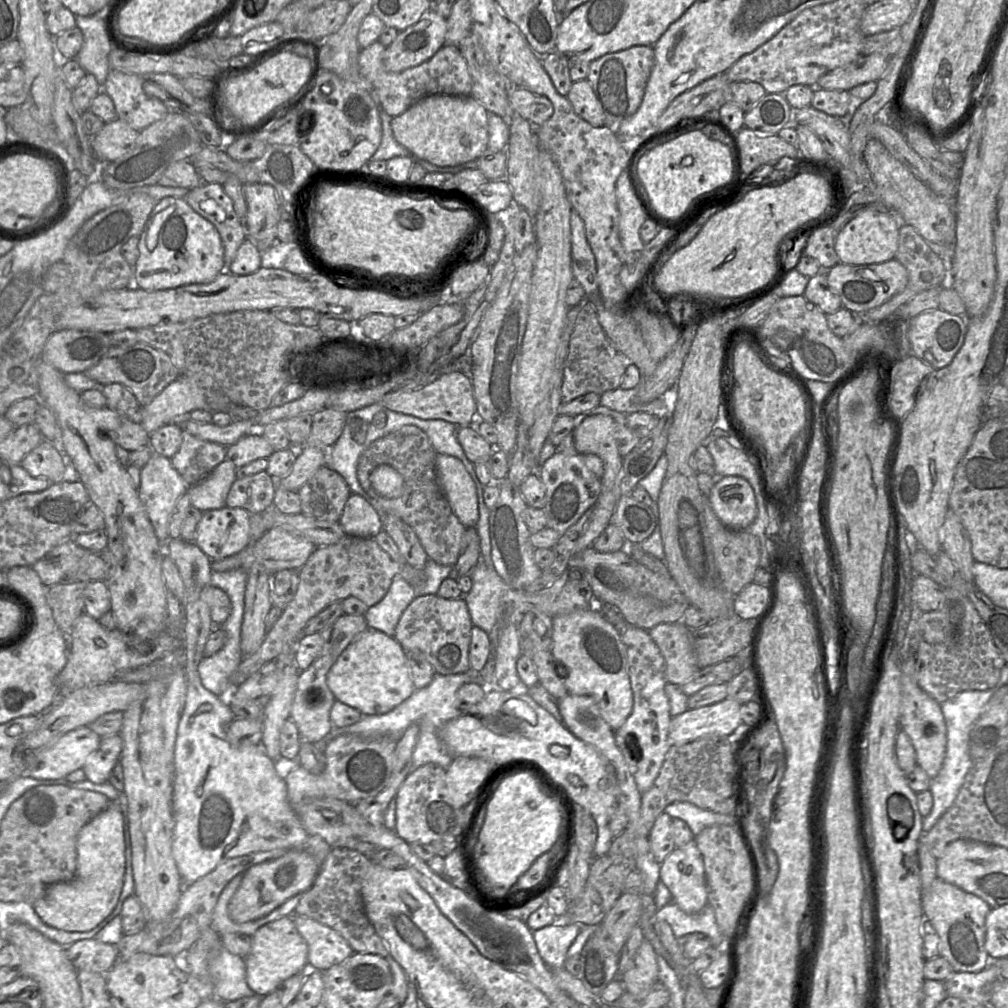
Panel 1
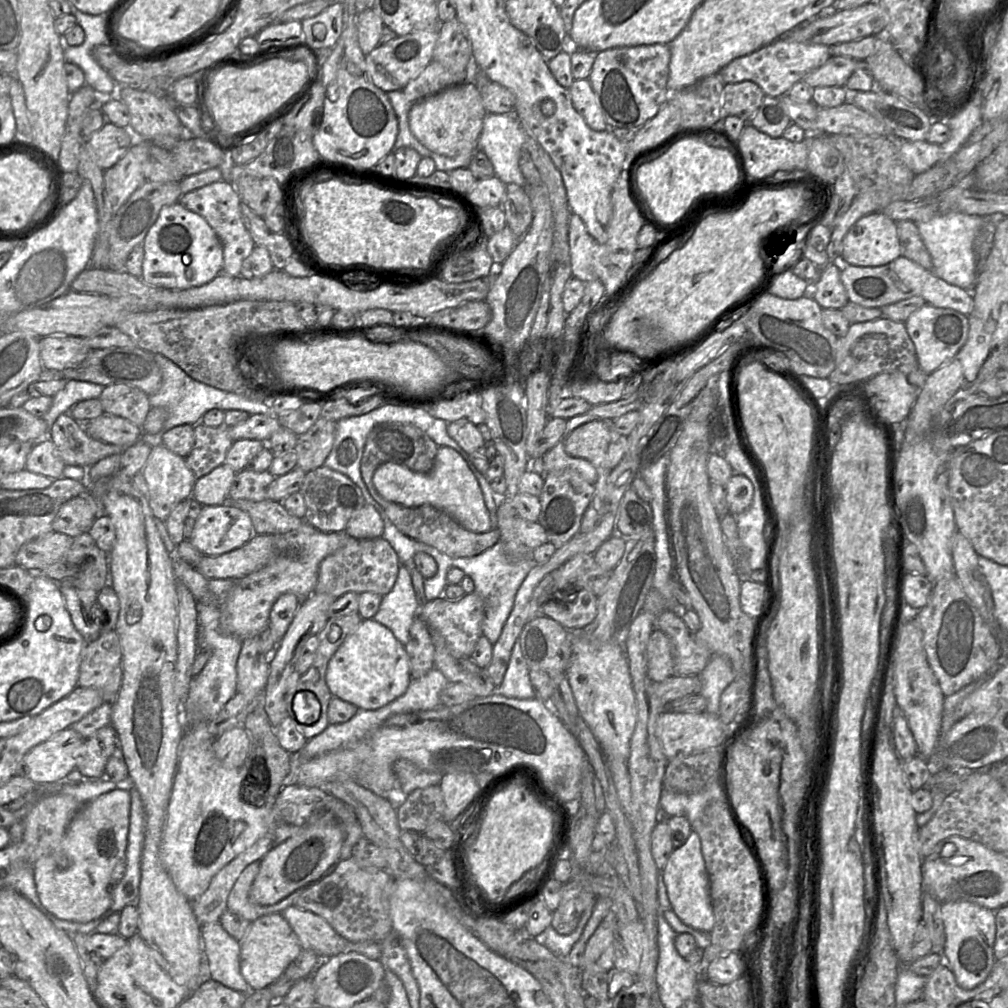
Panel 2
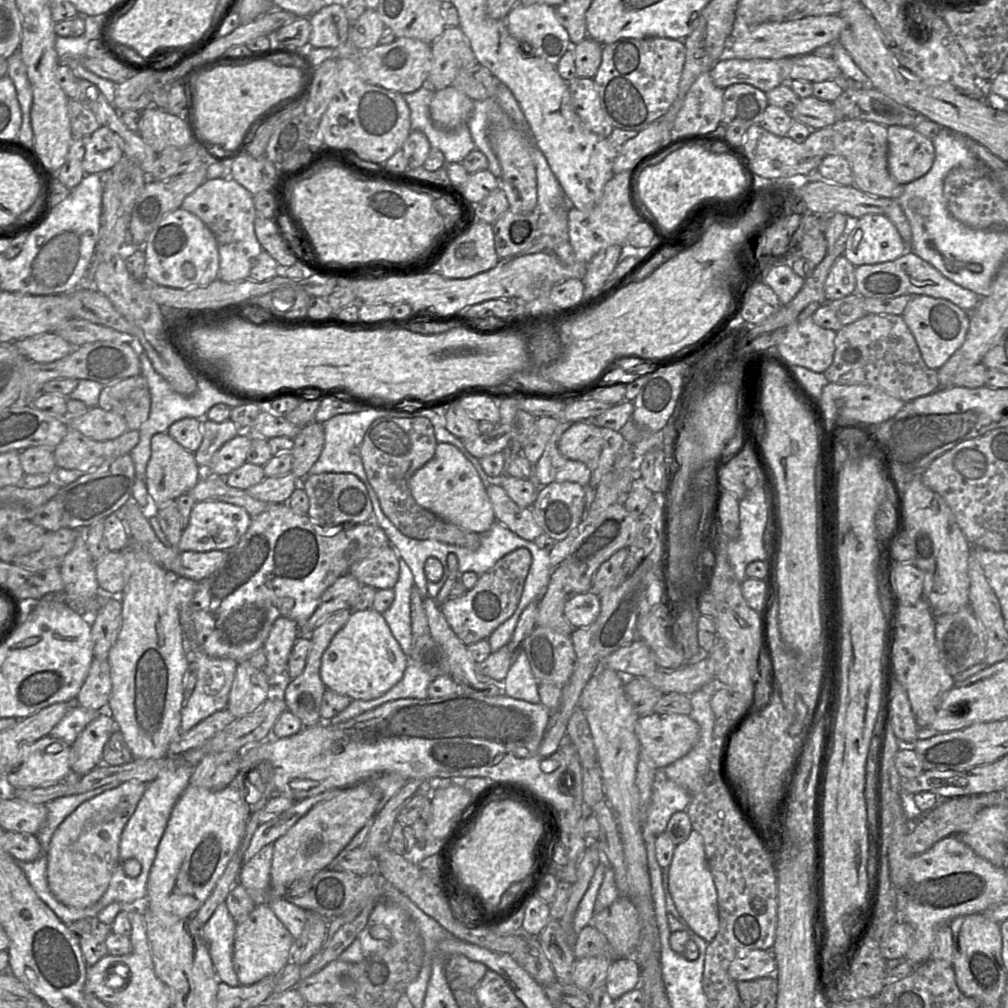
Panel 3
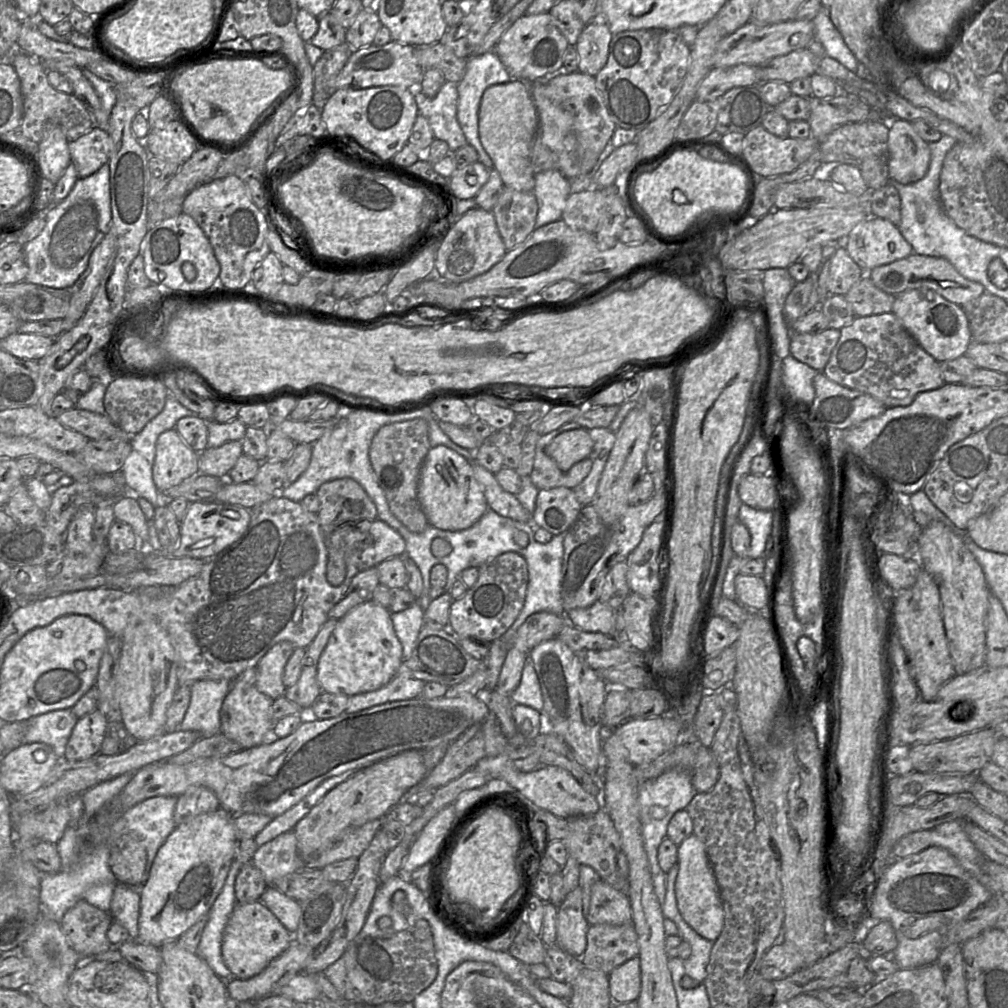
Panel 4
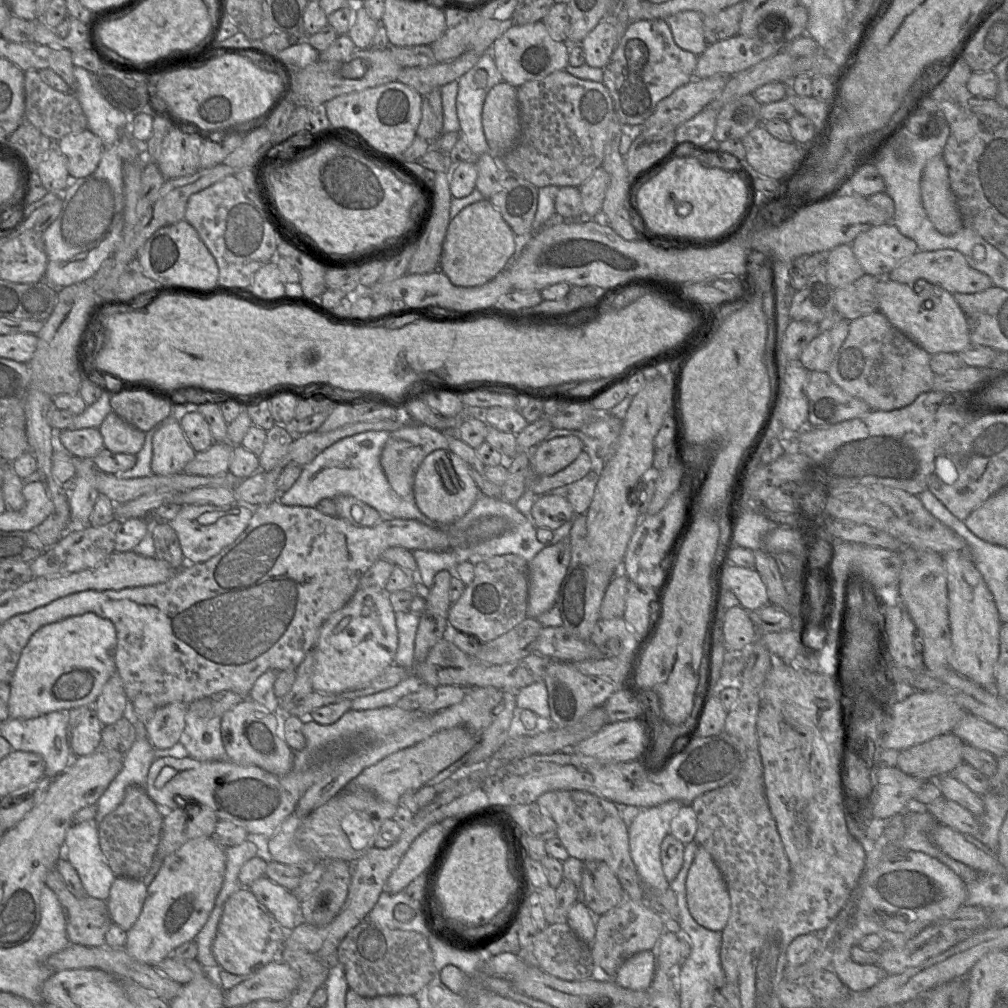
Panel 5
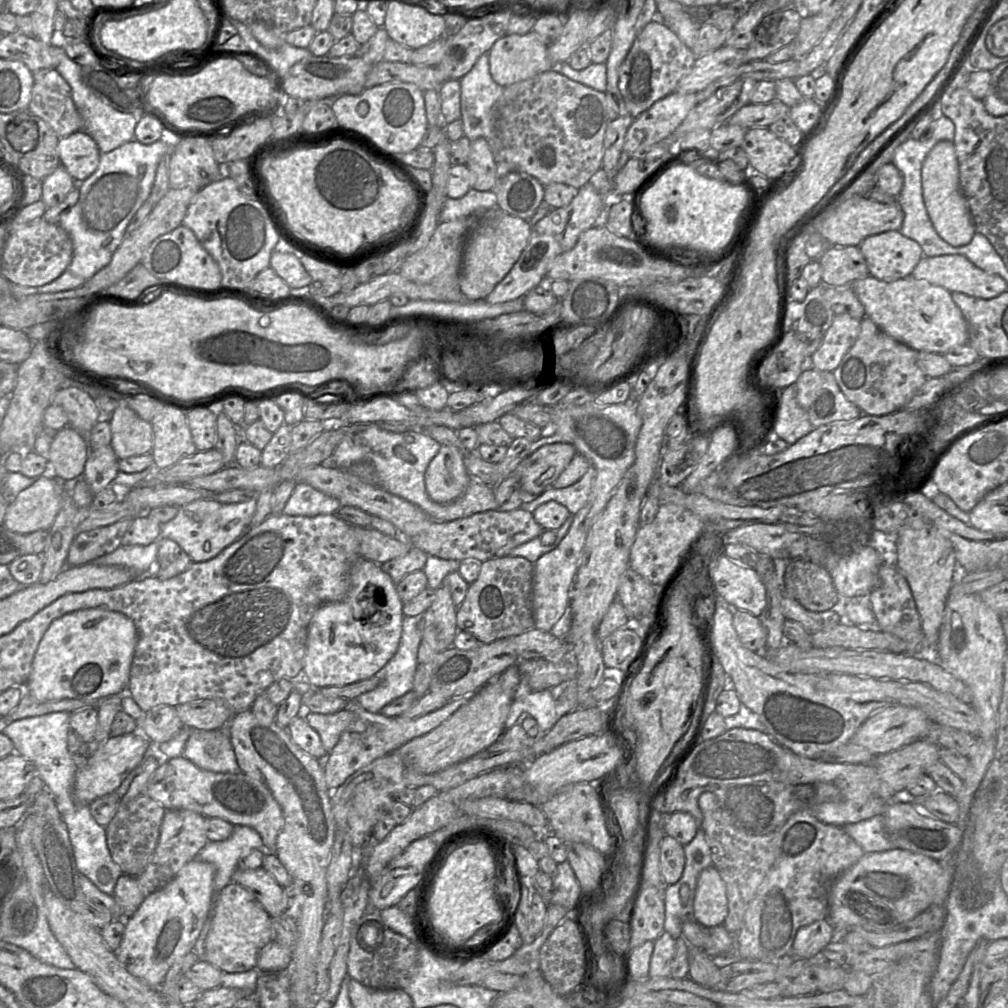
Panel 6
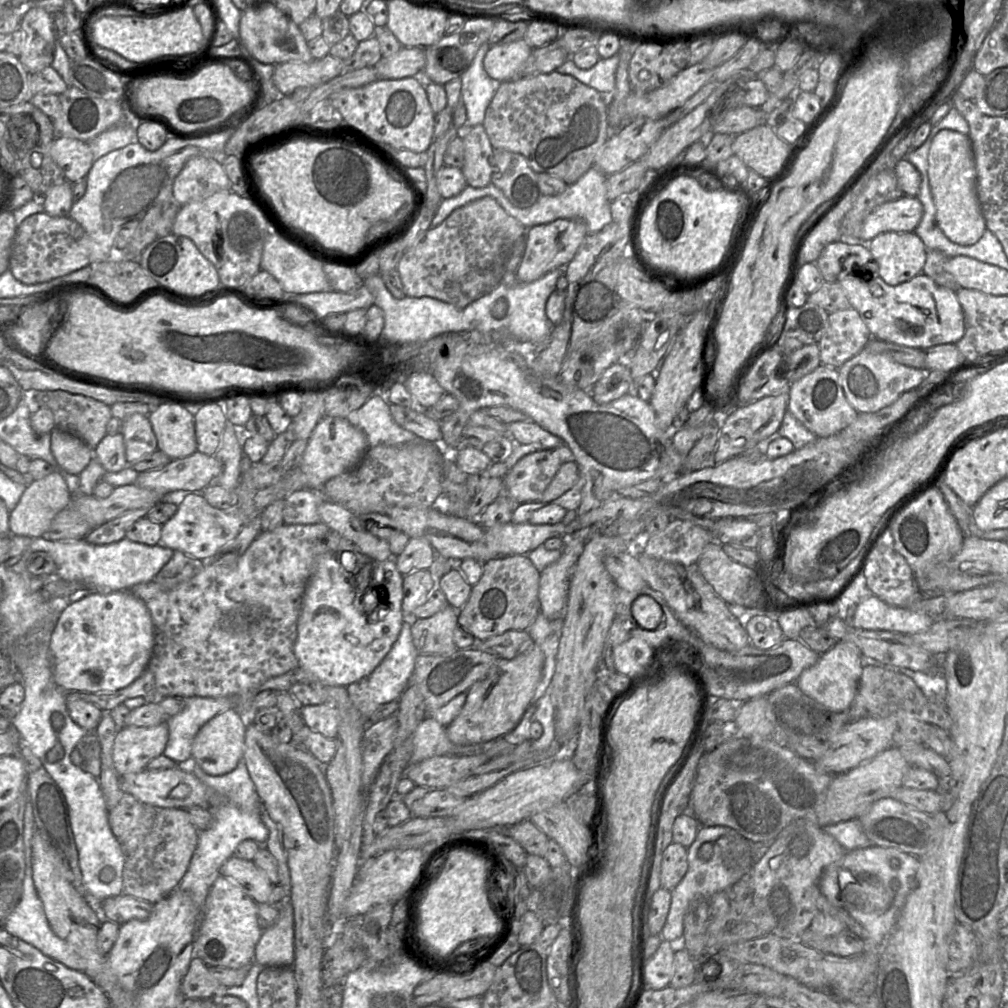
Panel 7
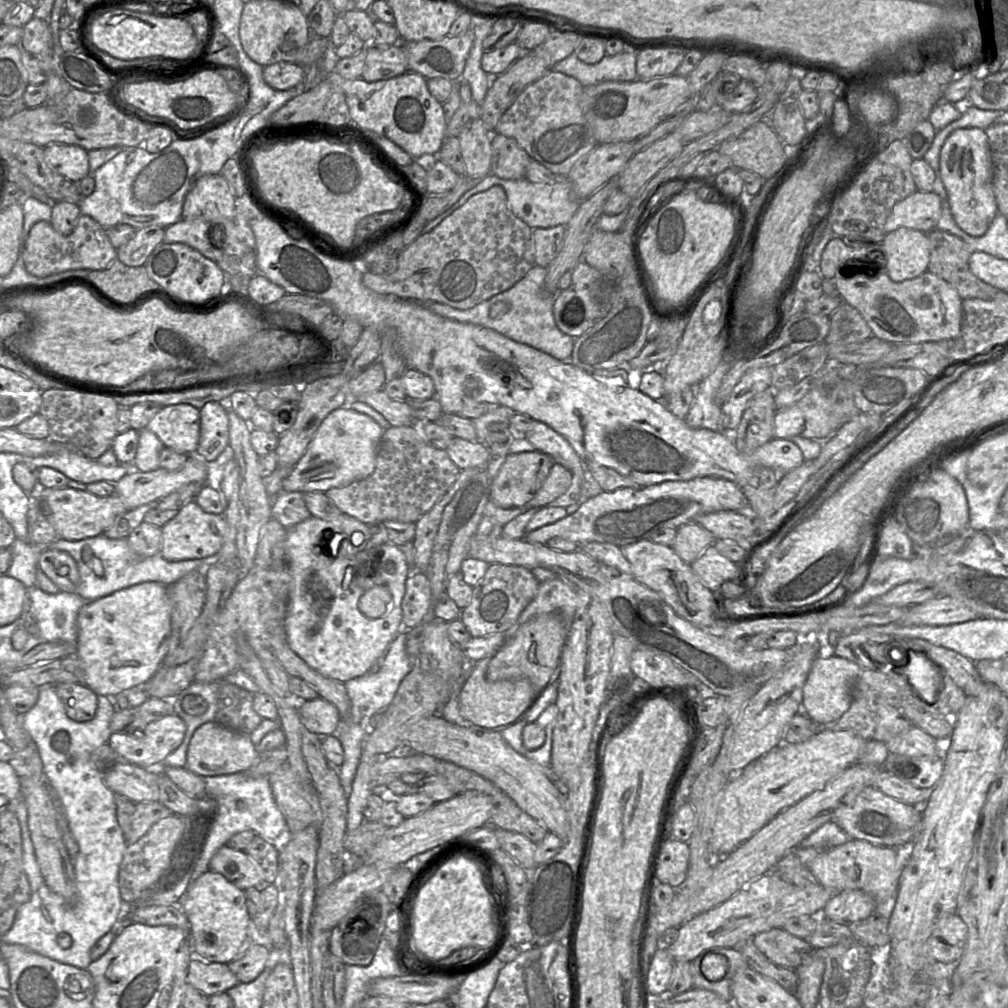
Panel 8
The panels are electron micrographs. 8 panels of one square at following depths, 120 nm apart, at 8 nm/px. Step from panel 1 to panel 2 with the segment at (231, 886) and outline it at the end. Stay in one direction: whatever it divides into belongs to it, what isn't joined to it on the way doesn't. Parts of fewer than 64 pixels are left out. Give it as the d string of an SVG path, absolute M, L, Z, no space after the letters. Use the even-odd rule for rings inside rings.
M260 860L254 861L245 867L233 885L227 899L227 909L249 922L253 922L264 915L281 913L285 907L289 906L290 901L295 900L307 888L301 887L272 905L260 906L253 904L249 901L249 891L259 869Z

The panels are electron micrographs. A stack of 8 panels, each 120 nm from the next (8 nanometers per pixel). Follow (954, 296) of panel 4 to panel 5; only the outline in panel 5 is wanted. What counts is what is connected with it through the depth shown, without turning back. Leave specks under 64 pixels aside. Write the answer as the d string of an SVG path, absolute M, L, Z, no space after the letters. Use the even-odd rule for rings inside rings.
M941 249L935 251L917 251L887 276L888 279L913 287L918 279L924 279L933 285L939 285L950 293L978 293L993 286L988 275L969 266L965 256L957 250Z

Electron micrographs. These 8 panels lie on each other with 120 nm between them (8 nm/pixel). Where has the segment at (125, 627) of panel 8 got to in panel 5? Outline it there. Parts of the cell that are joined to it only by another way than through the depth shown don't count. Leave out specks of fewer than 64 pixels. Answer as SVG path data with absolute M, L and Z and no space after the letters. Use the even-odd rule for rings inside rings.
M84 613L40 627L23 648L10 685L10 718L31 719L54 711L69 711L80 706L94 706L106 681L116 671L116 629L113 623L94 613Z

